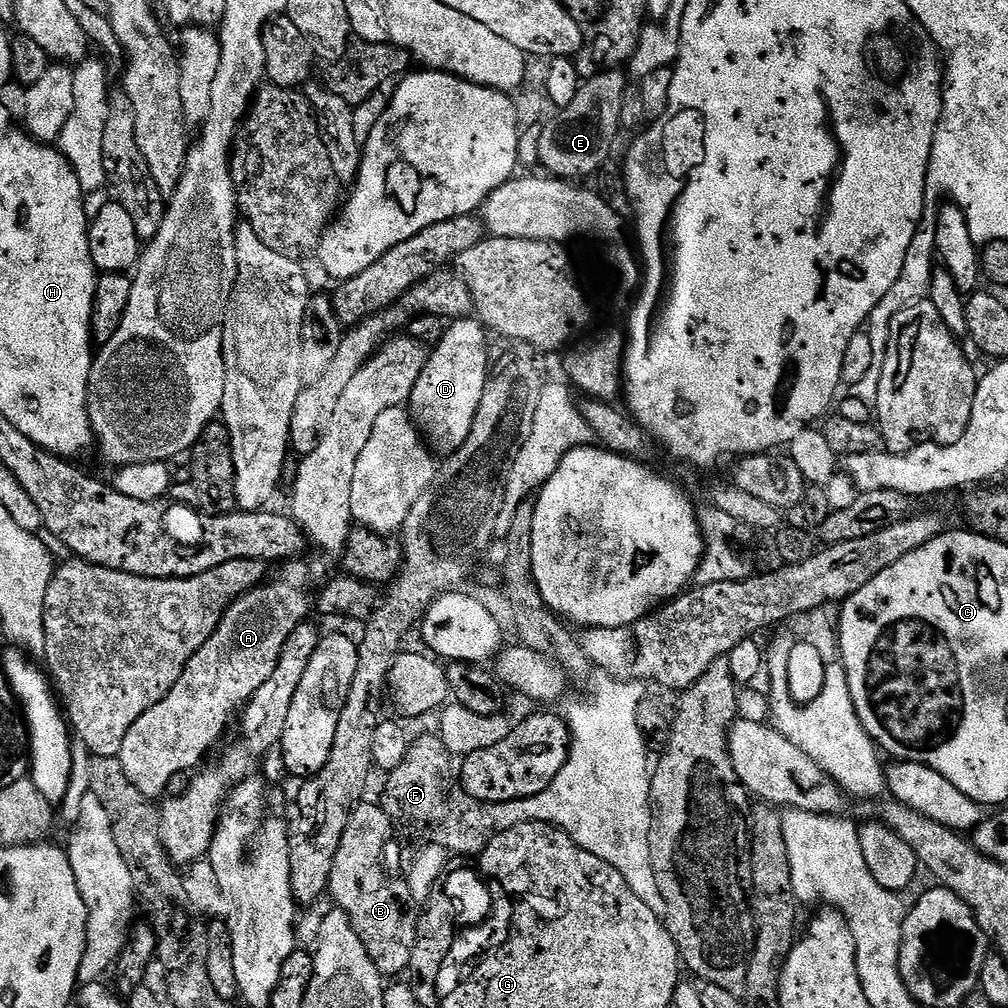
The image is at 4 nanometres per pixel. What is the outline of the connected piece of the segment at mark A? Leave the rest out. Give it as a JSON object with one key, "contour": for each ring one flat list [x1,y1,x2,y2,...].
{"contour":[[288,562,283,565,284,573,280,580,269,579,256,588,251,588,245,596,238,597,231,604,214,634,190,658,190,662,182,670,182,678,174,682,170,694,158,702,158,706,150,706,134,726,130,726,130,734,126,734,126,742,122,742,122,750,118,759,122,762,122,770,126,770,126,778,142,790,149,798,163,797,170,778,175,773,192,772,205,763,204,755,211,750,216,739,224,732,228,718,251,700,253,694,274,674,274,666,278,666,278,658,282,658,282,646,286,646,286,638,294,634,299,624,309,619,308,611,313,611,314,600,308,597,308,587,312,584,312,572,304,562]]}

